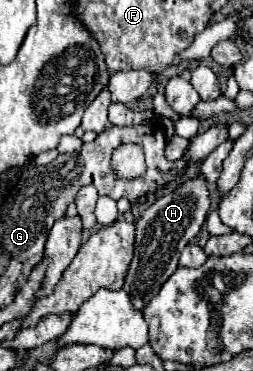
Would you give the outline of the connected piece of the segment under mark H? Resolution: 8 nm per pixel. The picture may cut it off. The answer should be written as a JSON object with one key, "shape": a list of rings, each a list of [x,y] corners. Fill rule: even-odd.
{"shape":[[[202,177],[184,179],[178,187],[158,195],[158,199],[144,209],[144,213],[136,221],[134,259],[130,263],[130,271],[122,287],[124,291],[128,291],[132,303],[138,309],[144,309],[144,305],[154,295],[158,295],[162,283],[176,271],[182,249],[188,245],[188,241],[192,241],[198,235],[202,223],[206,221],[208,209],[208,187],[202,181]]]}

